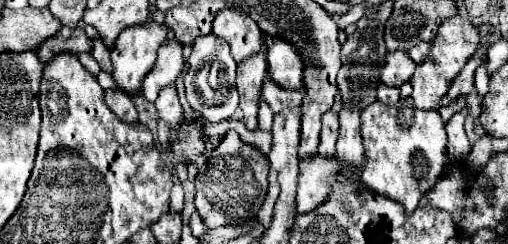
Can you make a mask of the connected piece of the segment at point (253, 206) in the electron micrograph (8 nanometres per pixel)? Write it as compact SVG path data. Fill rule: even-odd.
M230 131L220 145L206 157L204 165L196 175L196 209L206 227L222 227L222 225L242 225L252 221L268 193L268 161L258 149L252 149L244 141L238 139L238 133ZM228 161L228 163L224 163ZM232 199L232 213L230 213ZM228 217L228 219L224 219Z

